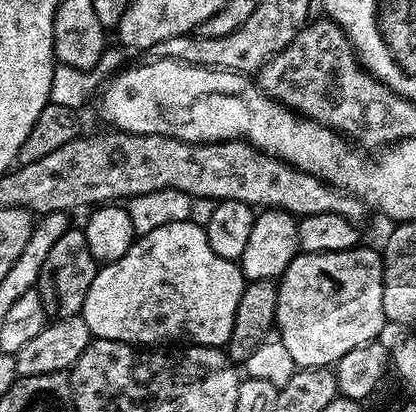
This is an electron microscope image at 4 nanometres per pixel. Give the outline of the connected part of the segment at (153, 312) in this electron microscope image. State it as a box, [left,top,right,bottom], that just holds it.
[81,222,246,348]

